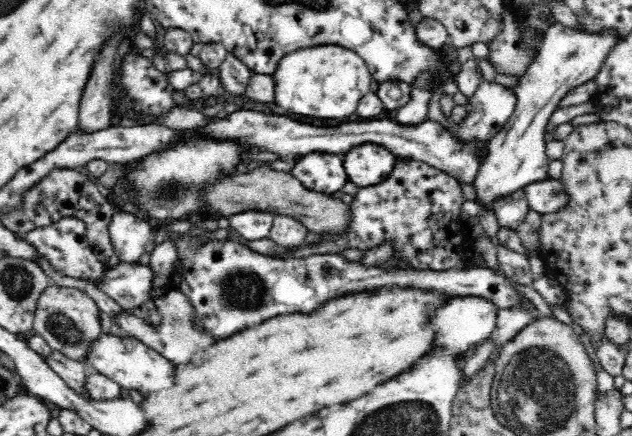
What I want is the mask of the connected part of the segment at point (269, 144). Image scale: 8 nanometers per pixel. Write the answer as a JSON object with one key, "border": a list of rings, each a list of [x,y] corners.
{"border":[[[239,109],[224,119],[217,119],[209,126],[197,129],[205,130],[205,133],[211,134],[213,138],[243,139],[245,142],[249,142],[249,145],[259,147],[261,151],[272,152],[278,155],[281,160],[290,162],[294,160],[295,156],[303,156],[307,153],[317,152],[317,150],[331,154],[347,154],[351,148],[367,142],[384,146],[399,158],[425,162],[425,164],[453,176],[459,183],[469,185],[473,184],[475,174],[479,170],[478,166],[483,158],[475,152],[473,143],[461,144],[457,142],[447,128],[429,119],[417,124],[405,124],[396,119],[390,120],[386,116],[380,116],[377,120],[361,120],[361,122],[341,124],[335,128],[325,127],[317,130],[317,126],[311,126],[305,122],[295,122],[285,116],[269,116],[263,112],[255,112],[255,110]]]}

